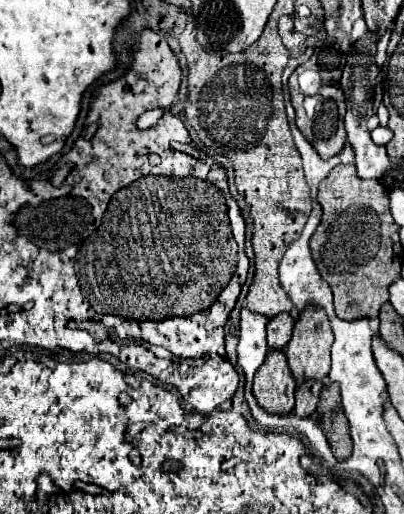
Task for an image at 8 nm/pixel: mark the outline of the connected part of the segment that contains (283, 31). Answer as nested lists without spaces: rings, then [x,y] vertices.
[[[283,16],[279,20],[279,36],[281,36],[281,40],[283,40],[283,44],[285,44],[285,48],[289,50],[291,56],[301,56],[305,52],[307,36],[293,28],[291,16]]]

